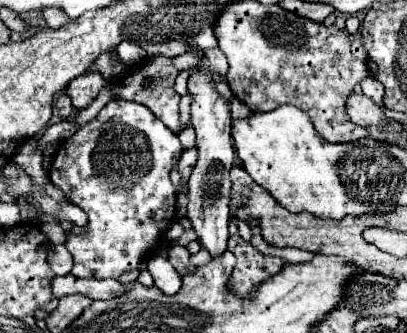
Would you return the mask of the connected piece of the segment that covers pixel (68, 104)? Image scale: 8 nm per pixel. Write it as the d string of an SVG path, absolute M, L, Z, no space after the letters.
M60 93L56 99L56 109L60 113L60 117L70 117L72 115L72 101L66 93Z

